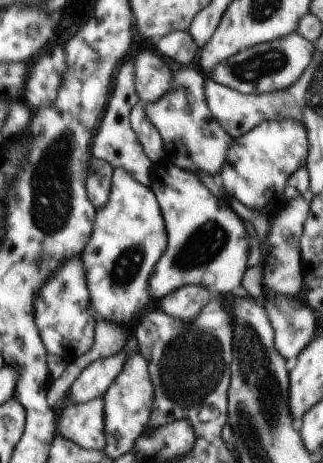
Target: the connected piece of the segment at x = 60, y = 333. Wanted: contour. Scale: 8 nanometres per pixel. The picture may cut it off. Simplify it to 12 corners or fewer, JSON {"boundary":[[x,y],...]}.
{"boundary":[[80,255],[44,284],[38,330],[66,362],[88,353],[97,317]]}

